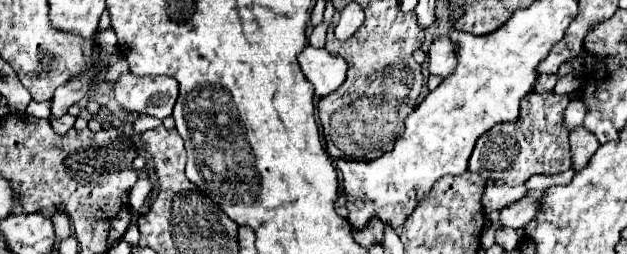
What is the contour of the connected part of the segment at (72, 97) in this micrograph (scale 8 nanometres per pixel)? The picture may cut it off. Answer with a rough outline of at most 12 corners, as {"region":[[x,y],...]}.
{"region":[[76,77],[56,89],[52,117],[88,95],[88,77]]}

